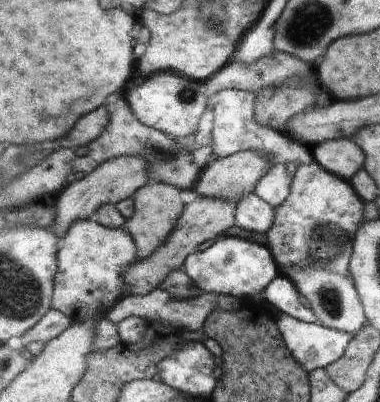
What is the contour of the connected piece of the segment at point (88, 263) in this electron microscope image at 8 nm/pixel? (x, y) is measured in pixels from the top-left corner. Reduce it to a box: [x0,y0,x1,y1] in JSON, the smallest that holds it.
[53,219,136,321]

